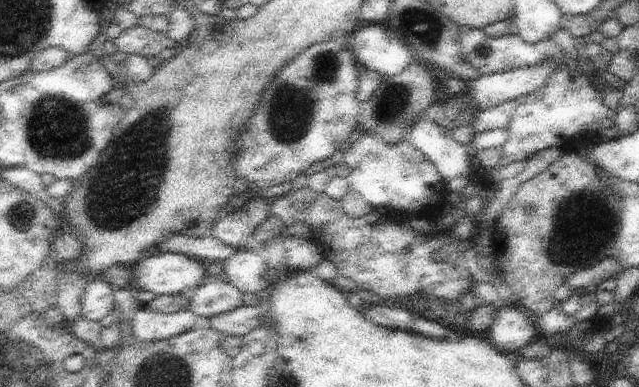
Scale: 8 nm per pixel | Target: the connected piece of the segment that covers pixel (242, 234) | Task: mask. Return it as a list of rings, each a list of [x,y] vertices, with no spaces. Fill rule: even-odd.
[[[256,195],[237,211],[220,218],[212,235],[229,247],[243,249],[255,229],[271,217],[272,202],[273,199],[263,199]]]

